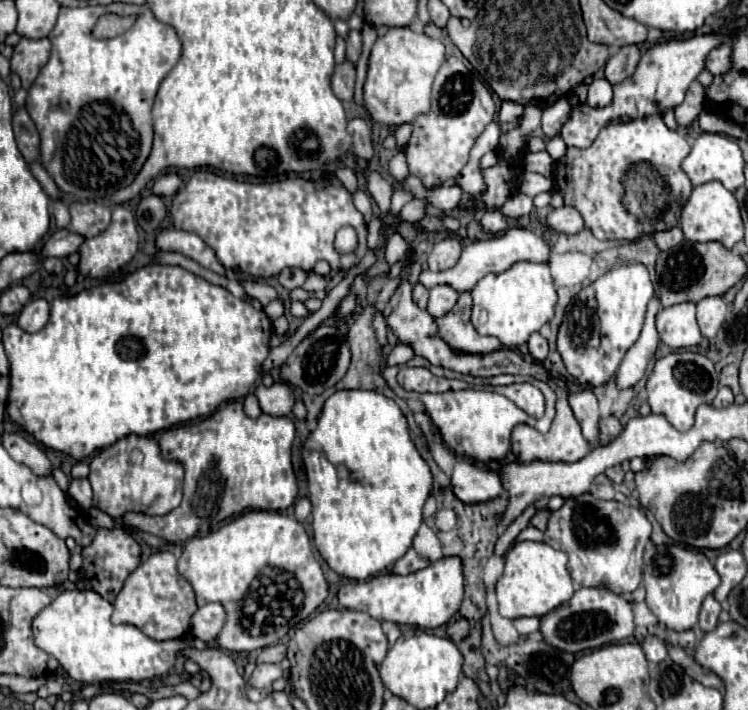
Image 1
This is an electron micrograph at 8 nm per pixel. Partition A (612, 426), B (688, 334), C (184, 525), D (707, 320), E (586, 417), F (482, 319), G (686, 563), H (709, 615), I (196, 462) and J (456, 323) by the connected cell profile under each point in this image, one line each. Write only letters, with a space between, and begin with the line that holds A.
A
B
C I
D
E
F
G
H
J

